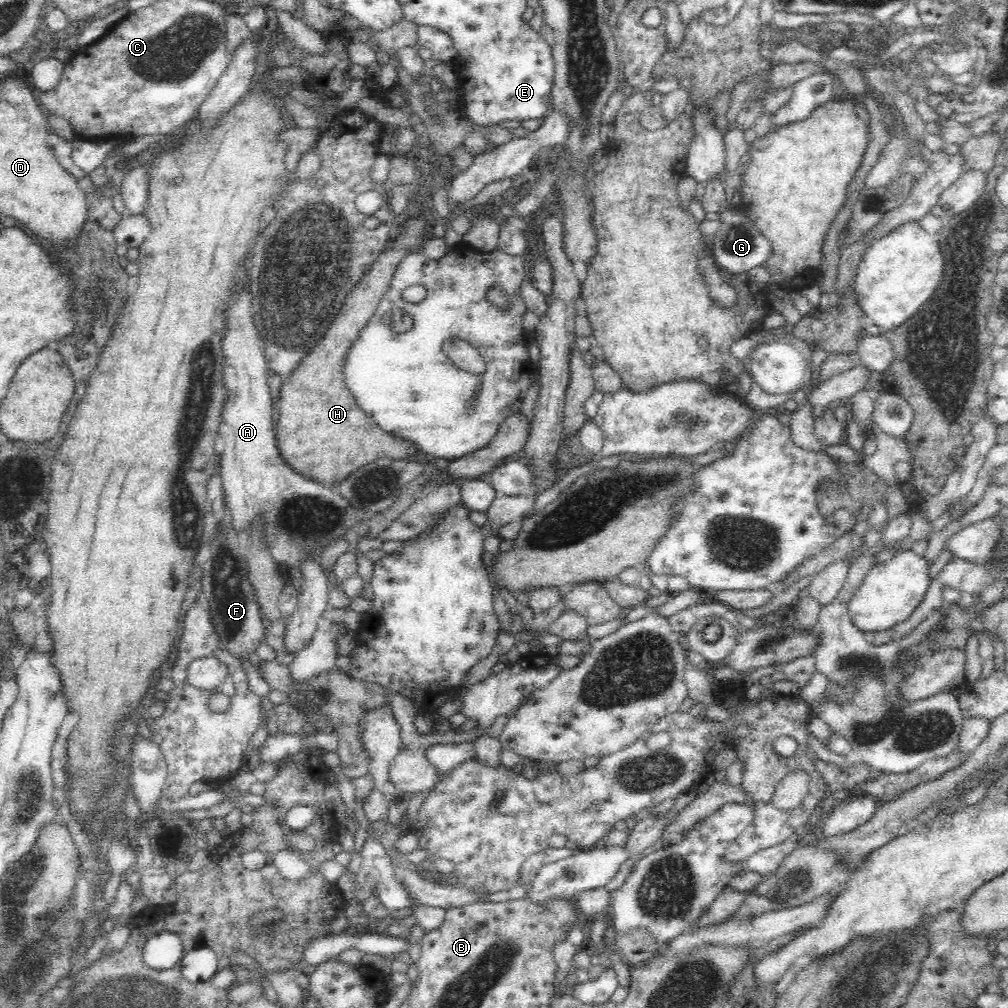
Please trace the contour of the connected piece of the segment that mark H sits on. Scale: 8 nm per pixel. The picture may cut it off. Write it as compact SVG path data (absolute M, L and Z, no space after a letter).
M410 210L398 221L399 227L393 232L388 245L382 249L382 252L376 257L376 260L370 265L366 274L361 276L358 284L352 289L352 292L346 297L345 304L342 305L342 311L339 312L336 319L330 326L327 336L319 343L317 348L312 349L310 355L304 358L299 368L293 373L293 376L282 382L282 392L280 392L277 412L279 414L278 422L275 423L277 433L277 446L282 457L300 473L312 477L316 482L323 484L338 485L342 479L345 479L354 469L360 468L363 464L376 460L382 456L387 458L408 459L416 449L417 445L412 440L407 440L396 433L386 432L372 415L366 414L364 409L356 402L356 397L346 385L346 356L353 348L354 342L358 340L361 333L367 328L370 320L376 315L378 306L388 290L390 282L394 278L396 268L400 262L406 259L412 252L421 252L424 240L429 236L436 234L436 229L429 215L422 212L416 213Z

